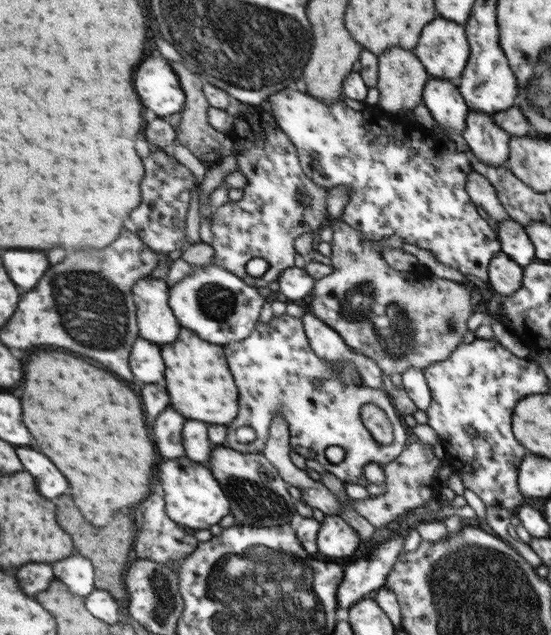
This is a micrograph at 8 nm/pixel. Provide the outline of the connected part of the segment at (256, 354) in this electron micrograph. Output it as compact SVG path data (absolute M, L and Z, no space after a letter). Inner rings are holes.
M287 313L279 317L274 316L269 323L257 322L257 327L252 334L243 340L239 340L228 345L229 360L228 364L233 364L233 376L237 376L237 388L241 388L241 416L233 420L227 428L227 444L231 448L241 448L242 453L259 453L264 450L265 444L268 443L267 435L271 430L273 417L281 415L287 425L289 425L290 445L293 451L301 454L304 459L313 459L317 461L325 472L333 474L339 481L349 484L359 484L366 487L370 482L365 478L365 466L369 463L376 463L381 469L386 469L391 461L396 460L397 456L403 452L403 446L407 444L407 430L403 419L397 416L395 408L385 394L384 389L376 389L368 386L360 376L359 370L356 370L350 362L330 362L317 356L315 350L311 347L308 340L307 331L304 328L303 320L289 316ZM365 404L375 404L379 406L393 428L393 442L383 445L377 443L375 438L367 431L367 428L361 421L361 408ZM241 427L251 427L257 438L253 442L241 444L237 442L236 431ZM329 446L341 446L345 451L342 462L332 464L325 457L325 449Z

